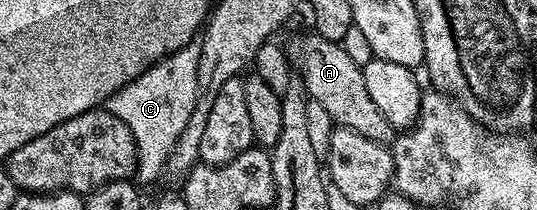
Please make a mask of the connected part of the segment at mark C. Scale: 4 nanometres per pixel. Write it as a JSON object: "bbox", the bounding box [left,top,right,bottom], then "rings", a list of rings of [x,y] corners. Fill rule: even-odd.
{"bbox":[105,44,200,183],"rings":[[[199,44],[181,48],[150,66],[144,74],[137,76],[137,80],[125,84],[125,88],[118,90],[105,103],[105,109],[133,132],[137,144],[135,168],[140,183],[155,182],[159,173],[162,175],[166,171],[169,152],[173,152],[177,138],[185,132],[185,124],[189,124],[189,116],[193,116],[199,96],[197,68],[200,60]]]}

